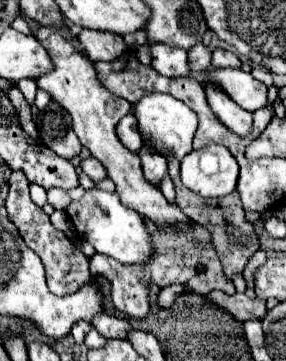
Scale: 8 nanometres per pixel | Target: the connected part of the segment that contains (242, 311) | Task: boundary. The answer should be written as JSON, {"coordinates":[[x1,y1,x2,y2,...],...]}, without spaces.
{"coordinates":[[215,290,215,292,209,292,207,296,211,302,215,302,217,306,229,310,237,320,241,322,247,322,247,320,261,320,265,314,267,314,267,308,265,308,265,302,255,298,247,298,245,294,225,294,221,290]]}

